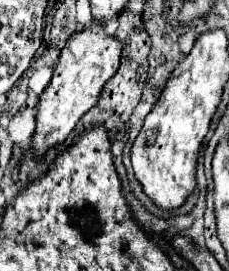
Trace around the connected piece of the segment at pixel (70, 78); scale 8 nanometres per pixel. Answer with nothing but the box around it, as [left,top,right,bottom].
[32,22,122,158]

